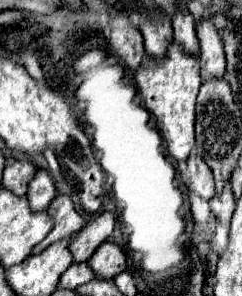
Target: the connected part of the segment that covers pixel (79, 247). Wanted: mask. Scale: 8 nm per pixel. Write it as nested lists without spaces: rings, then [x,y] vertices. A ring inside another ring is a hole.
[[[102,212],[96,220],[88,222],[86,228],[74,234],[70,242],[70,252],[74,256],[74,262],[86,262],[94,254],[94,250],[112,234],[114,224],[116,216],[112,212]]]

